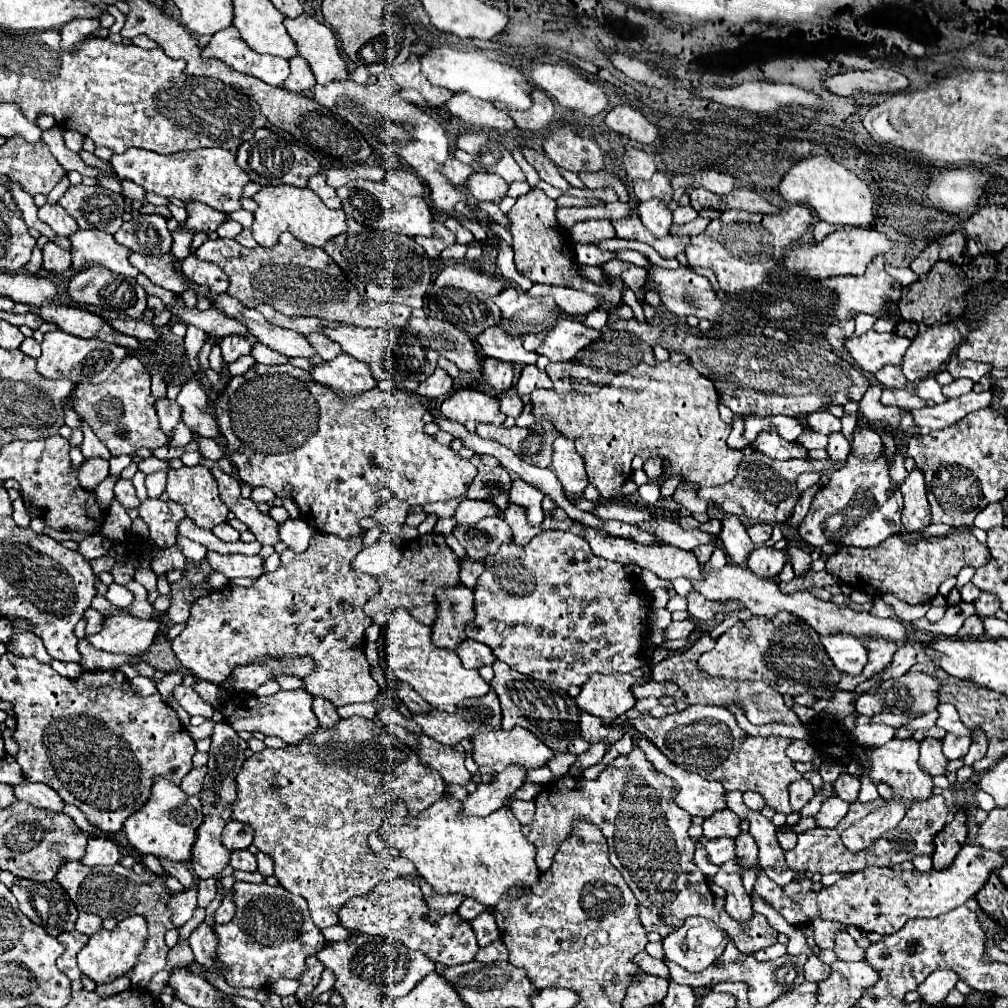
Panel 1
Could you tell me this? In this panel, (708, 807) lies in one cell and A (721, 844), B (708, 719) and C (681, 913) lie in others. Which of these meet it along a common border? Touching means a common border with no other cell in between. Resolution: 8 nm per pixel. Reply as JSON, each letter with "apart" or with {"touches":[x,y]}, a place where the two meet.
{"A":"apart","B":{"touches":[672,761]},"C":{"touches":[666,776]}}

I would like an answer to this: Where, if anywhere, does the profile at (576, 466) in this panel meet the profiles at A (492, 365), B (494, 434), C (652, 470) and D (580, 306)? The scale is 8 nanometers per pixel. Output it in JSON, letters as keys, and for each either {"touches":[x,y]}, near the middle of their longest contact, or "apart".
{"A":"apart","B":{"touches":[552,450]},"C":"apart","D":"apart"}

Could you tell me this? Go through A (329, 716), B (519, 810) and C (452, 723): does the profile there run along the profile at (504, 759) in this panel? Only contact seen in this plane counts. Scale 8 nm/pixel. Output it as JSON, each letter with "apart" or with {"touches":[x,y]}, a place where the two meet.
{"A":"apart","B":"apart","C":{"touches":[485,732]}}

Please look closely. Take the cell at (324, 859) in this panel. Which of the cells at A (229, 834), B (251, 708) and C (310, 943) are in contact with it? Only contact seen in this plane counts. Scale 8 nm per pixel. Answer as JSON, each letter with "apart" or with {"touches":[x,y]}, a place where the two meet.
{"A":{"touches":[249,827]},"B":{"touches":[304,739]},"C":{"touches":[304,900]}}

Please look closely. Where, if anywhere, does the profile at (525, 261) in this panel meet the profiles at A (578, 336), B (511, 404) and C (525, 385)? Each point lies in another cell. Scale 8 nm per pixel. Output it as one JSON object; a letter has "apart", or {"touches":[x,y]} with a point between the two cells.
{"A":"apart","B":"apart","C":"apart"}

